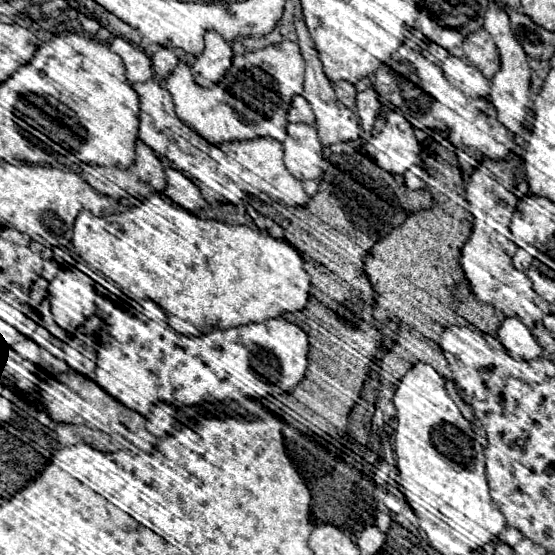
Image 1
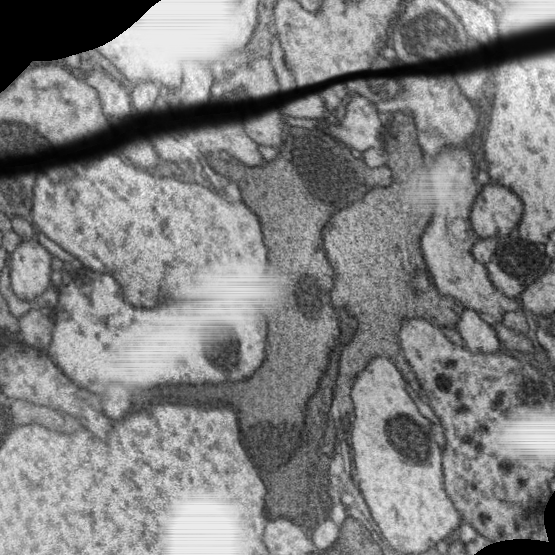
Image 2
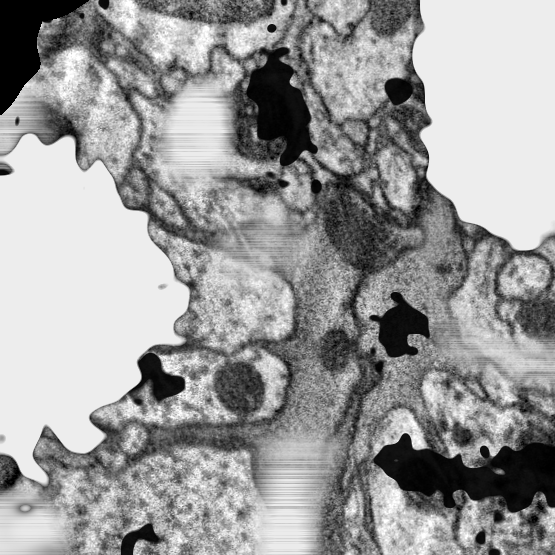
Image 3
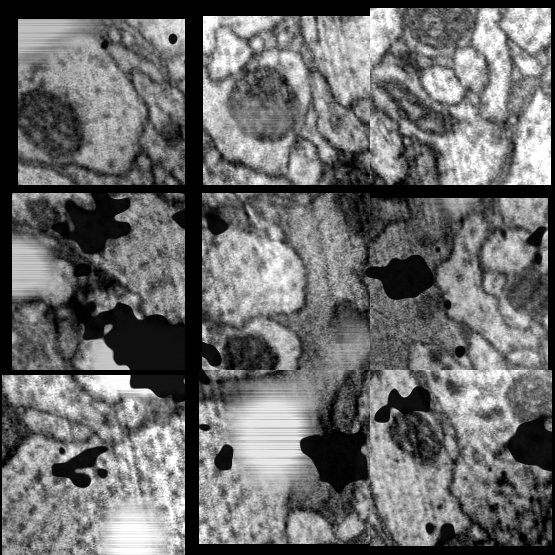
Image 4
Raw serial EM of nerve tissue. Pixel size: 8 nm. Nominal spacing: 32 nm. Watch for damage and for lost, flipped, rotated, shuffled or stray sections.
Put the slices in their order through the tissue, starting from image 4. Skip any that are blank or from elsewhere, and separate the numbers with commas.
4, 3, 2, 1

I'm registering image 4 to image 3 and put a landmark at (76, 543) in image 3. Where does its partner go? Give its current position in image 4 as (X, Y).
(75, 516)

